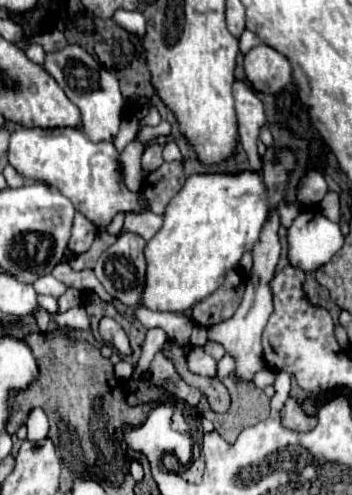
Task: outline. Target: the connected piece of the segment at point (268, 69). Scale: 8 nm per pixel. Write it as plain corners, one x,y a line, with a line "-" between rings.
259,44
245,54
243,62
247,80
259,92
277,94
293,78
291,62
267,44

